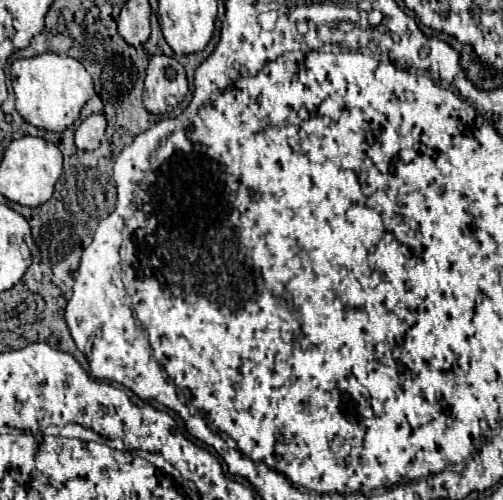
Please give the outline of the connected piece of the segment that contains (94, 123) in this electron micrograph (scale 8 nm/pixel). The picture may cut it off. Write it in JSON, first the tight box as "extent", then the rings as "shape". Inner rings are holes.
{"extent":[75,114,107,150],"shape":[[[91,114],[75,130],[75,146],[79,150],[95,150],[105,136],[107,120],[101,114]]]}

